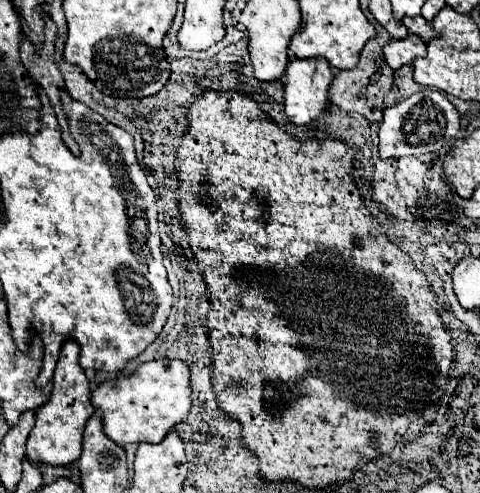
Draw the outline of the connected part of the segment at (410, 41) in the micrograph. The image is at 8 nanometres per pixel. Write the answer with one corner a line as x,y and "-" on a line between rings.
407,35
405,39
391,39
383,47
385,61
389,63
389,67
399,69
399,67
411,63
415,57
423,57
425,51
427,51
425,45
427,43
417,35

